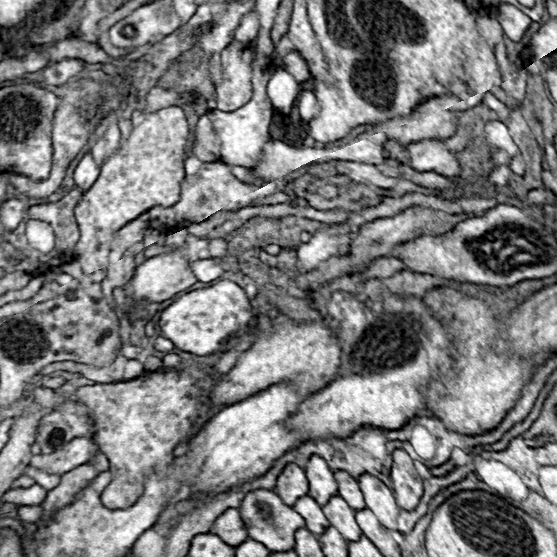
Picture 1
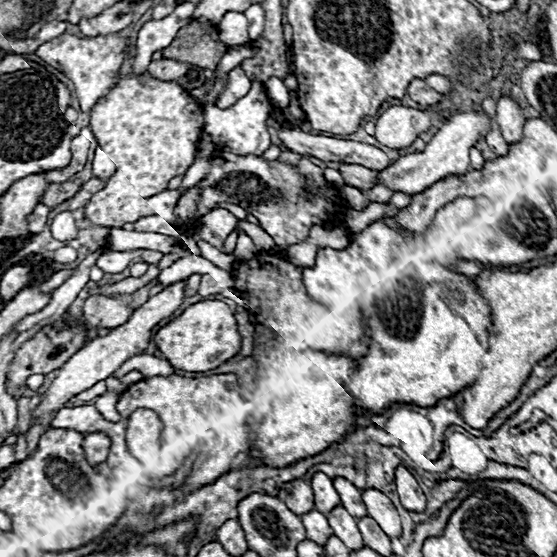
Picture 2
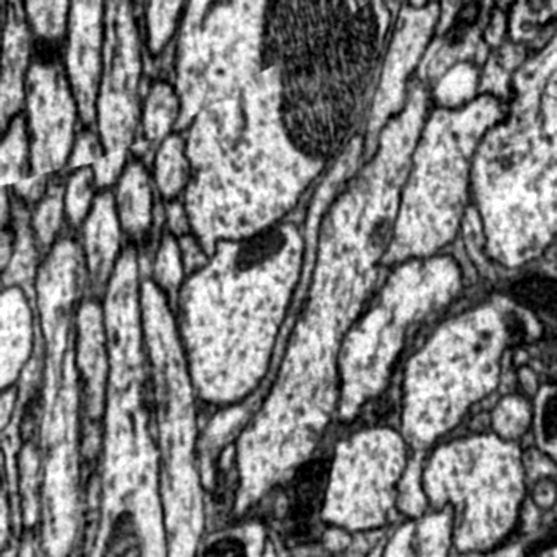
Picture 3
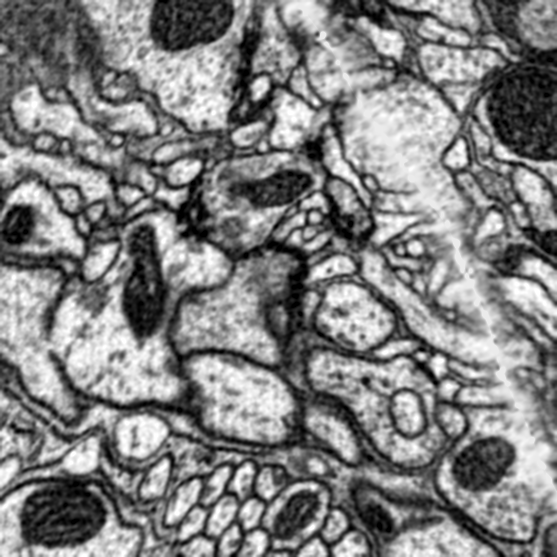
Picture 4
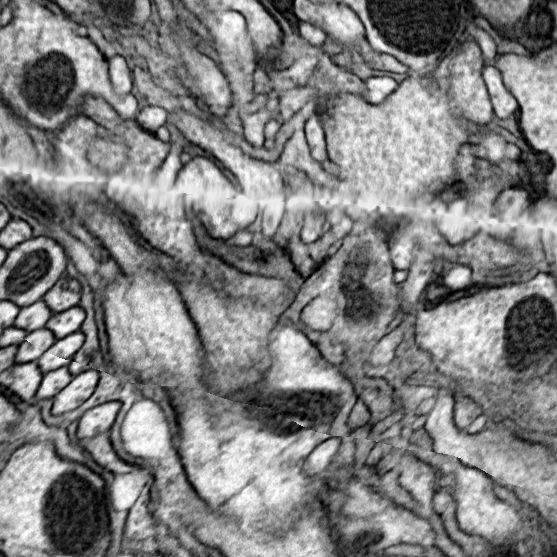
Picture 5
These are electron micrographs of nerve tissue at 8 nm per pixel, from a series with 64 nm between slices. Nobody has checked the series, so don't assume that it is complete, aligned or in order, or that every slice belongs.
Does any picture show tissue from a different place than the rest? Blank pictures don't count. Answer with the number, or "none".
3

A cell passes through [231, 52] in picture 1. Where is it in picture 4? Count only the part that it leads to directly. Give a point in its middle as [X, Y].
[297, 83]

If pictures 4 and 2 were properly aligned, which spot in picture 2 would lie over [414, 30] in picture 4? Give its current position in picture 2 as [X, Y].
[132, 18]

